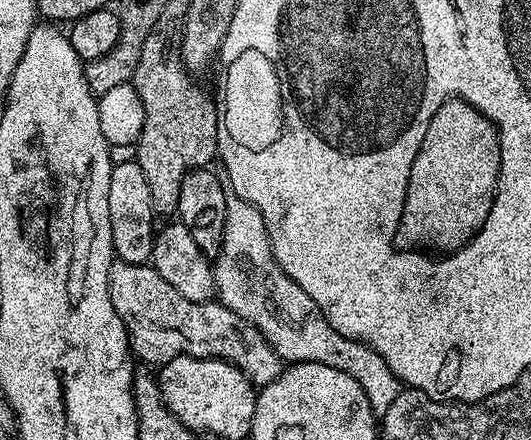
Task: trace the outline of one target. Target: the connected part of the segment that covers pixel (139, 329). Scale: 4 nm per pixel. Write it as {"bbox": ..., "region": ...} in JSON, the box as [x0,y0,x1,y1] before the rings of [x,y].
{"bbox":[109,259,283,386],"region":[[[114,259],[109,267],[109,293],[111,306],[115,306],[115,314],[123,320],[123,326],[129,331],[129,347],[138,361],[146,360],[149,364],[160,366],[171,362],[176,356],[198,356],[204,360],[225,360],[234,364],[248,380],[255,386],[264,386],[275,382],[281,373],[283,361],[278,352],[269,345],[267,338],[263,338],[255,326],[247,324],[239,314],[235,314],[220,302],[191,302],[170,286],[163,282],[163,278],[148,263],[128,264],[121,259]]]}

